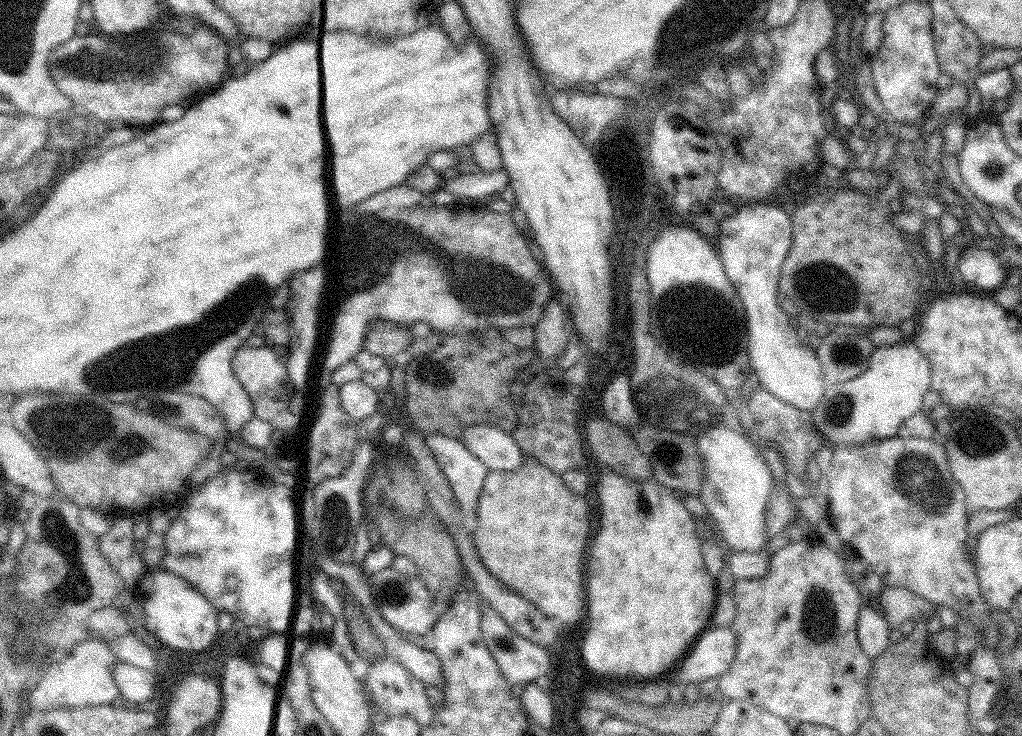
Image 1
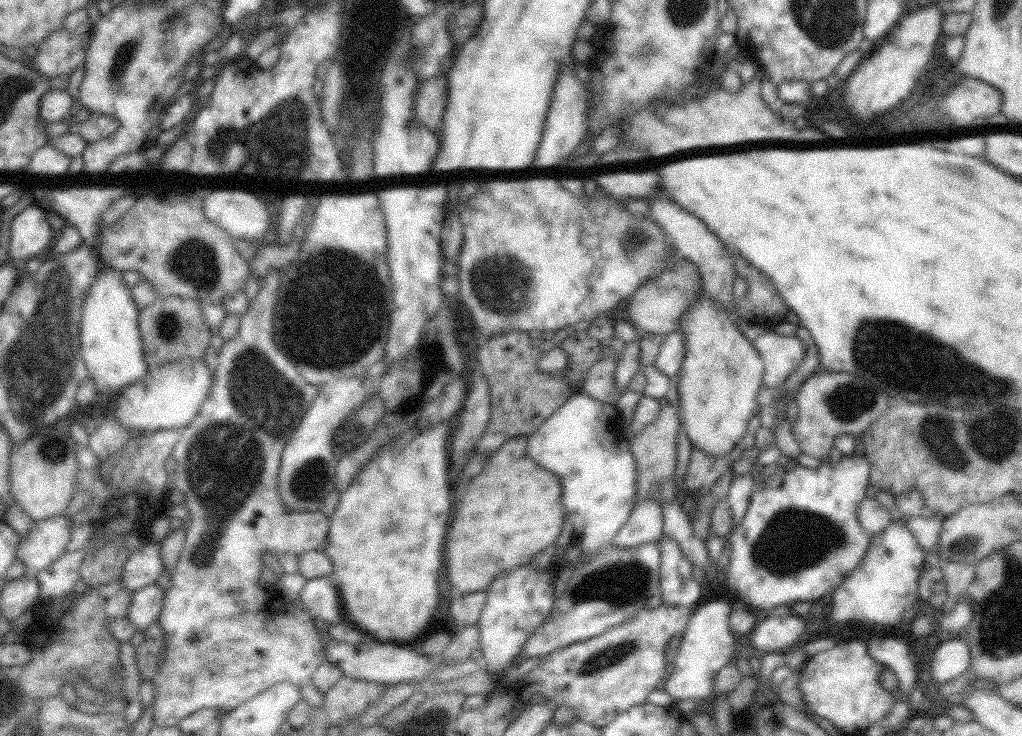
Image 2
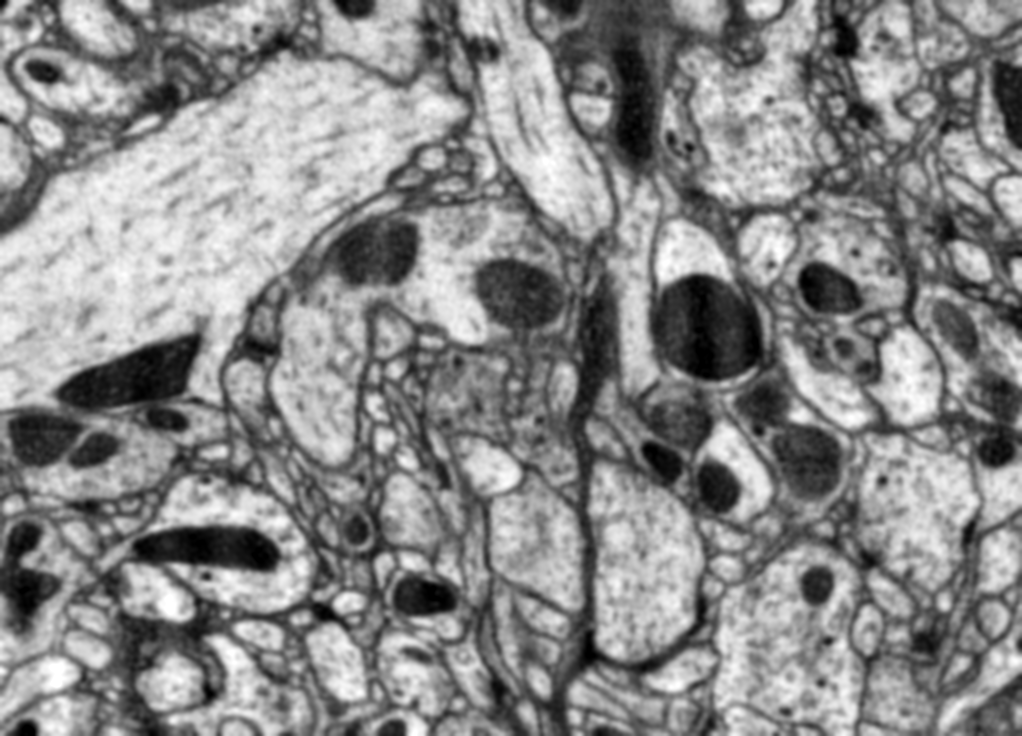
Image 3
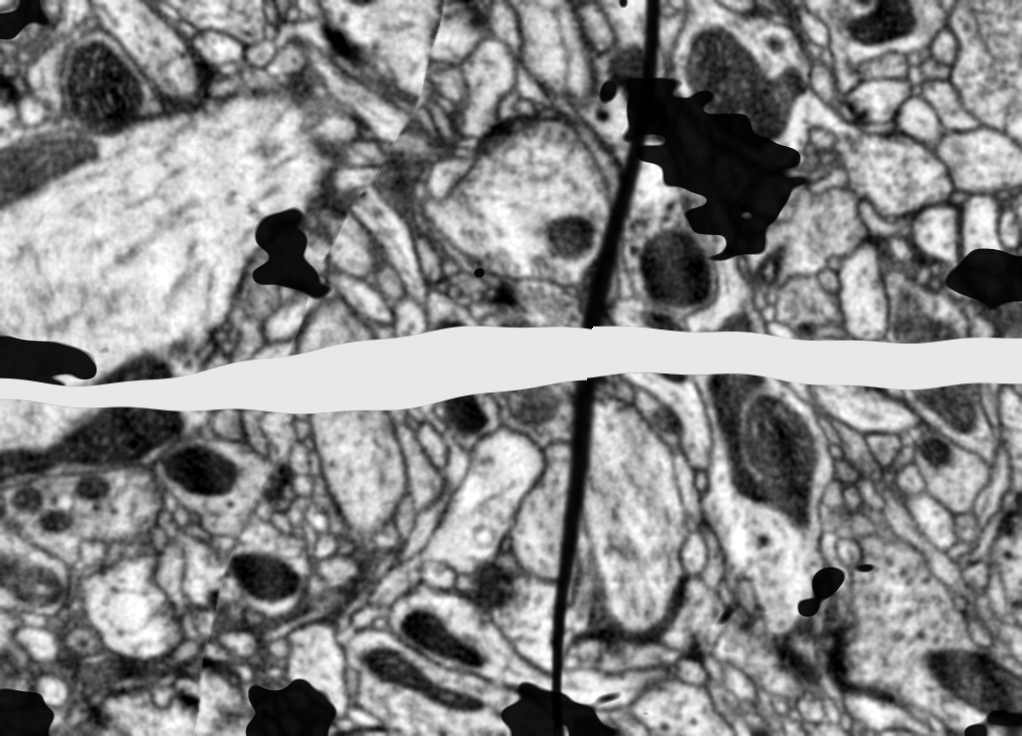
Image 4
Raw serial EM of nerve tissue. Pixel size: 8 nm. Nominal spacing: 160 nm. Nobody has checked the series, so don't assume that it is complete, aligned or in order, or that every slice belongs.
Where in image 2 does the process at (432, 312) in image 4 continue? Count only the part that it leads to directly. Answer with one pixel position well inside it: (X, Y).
(598, 386)

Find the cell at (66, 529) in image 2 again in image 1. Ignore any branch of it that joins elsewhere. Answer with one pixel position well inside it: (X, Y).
(1005, 562)

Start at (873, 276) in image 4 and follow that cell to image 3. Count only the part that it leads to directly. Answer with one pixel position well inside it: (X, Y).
(912, 380)

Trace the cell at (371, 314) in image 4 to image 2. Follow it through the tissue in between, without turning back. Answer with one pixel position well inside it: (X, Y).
(671, 350)

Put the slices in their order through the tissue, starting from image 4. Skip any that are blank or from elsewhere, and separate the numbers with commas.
4, 2, 3, 1

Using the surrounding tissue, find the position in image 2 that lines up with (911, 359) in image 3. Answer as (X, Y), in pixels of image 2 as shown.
(103, 333)

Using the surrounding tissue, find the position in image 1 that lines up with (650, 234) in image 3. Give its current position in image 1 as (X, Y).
(636, 232)

